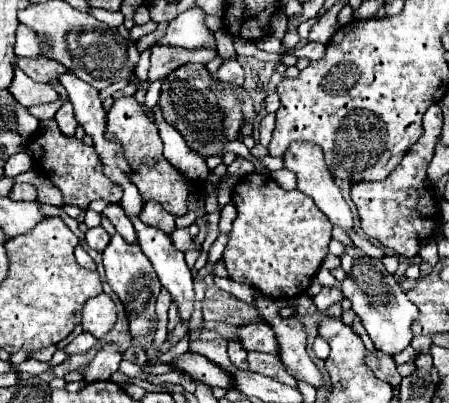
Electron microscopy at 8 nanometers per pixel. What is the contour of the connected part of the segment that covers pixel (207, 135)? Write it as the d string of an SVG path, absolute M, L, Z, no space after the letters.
M184 64L164 80L158 102L162 106L164 120L186 138L192 152L198 152L204 158L222 156L224 146L228 144L228 140L224 140L224 132L220 132L224 130L224 116L220 116L220 106L216 104L216 96L212 92L214 82L214 76L204 64Z

